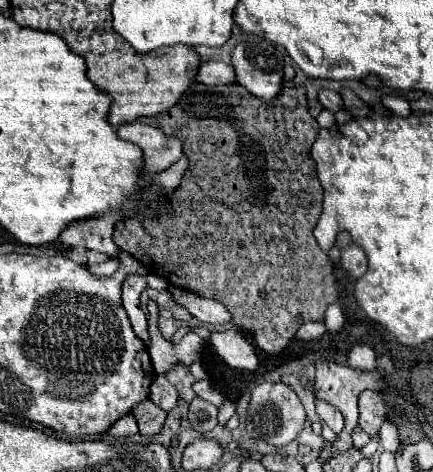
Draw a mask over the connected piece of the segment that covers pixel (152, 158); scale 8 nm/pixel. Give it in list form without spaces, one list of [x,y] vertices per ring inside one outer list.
[[[126,123],[118,127],[118,137],[138,145],[144,153],[142,157],[142,177],[148,179],[182,157],[180,139],[168,139],[160,129],[142,123]]]

